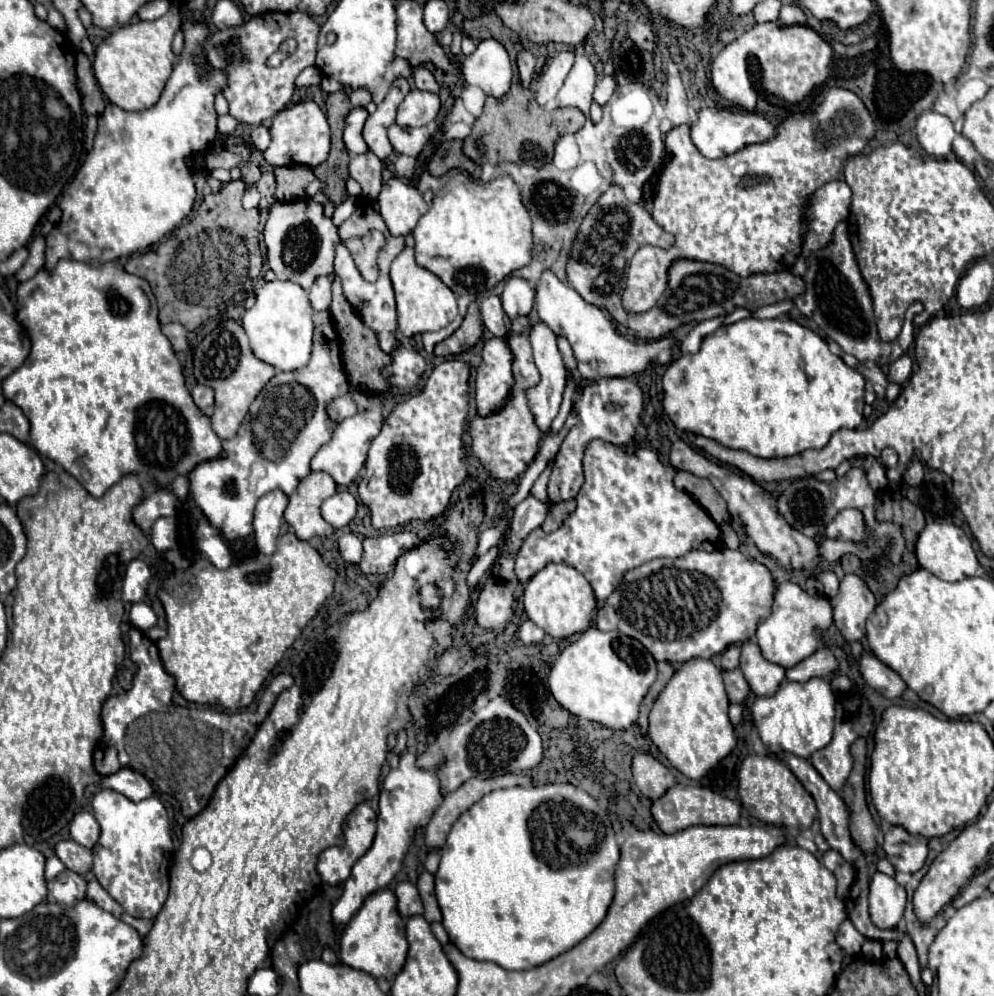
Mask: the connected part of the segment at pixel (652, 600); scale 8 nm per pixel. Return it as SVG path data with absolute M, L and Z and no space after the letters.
M722 548L712 554L692 550L682 558L650 560L628 572L616 592L606 600L606 606L596 612L596 628L602 632L620 630L626 636L636 638L658 662L666 660L670 664L682 664L690 658L712 658L734 642L754 640L758 622L770 614L774 588L776 584L770 570L740 550Z

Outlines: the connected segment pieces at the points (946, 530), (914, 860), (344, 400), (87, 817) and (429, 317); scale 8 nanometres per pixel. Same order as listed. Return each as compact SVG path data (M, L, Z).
M926 524L926 528L920 532L916 542L916 556L918 564L926 570L930 570L934 576L946 580L946 582L958 582L968 576L976 576L978 560L972 550L970 538L964 534L962 528L954 524Z
M892 826L890 832L884 836L882 844L886 858L894 866L896 872L912 874L922 868L926 856L928 856L928 844L920 836L908 834L900 826Z
M348 392L348 394L342 394L342 396L334 398L334 400L328 404L326 410L328 410L330 420L334 420L334 422L342 422L344 418L354 416L354 414L358 412L358 406L356 406L352 394Z
M78 812L70 822L70 834L72 834L72 840L76 840L78 844L92 848L98 842L100 826L90 812Z
M404 248L390 268L390 278L394 284L396 294L396 308L398 308L398 328L404 336L414 336L430 330L440 330L448 326L456 314L456 296L454 292L430 270L422 268L414 260L414 248Z

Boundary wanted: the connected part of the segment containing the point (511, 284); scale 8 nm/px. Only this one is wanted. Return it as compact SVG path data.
M510 276L506 280L504 292L502 292L502 308L510 320L516 316L528 316L534 308L534 290L524 278Z

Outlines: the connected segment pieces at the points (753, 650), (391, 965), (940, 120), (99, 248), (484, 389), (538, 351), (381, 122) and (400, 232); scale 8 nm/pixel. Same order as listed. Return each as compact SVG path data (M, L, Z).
M744 642L740 650L740 670L744 672L744 678L754 690L754 694L774 694L774 690L778 690L784 680L784 668L762 658L762 652L756 642Z
M378 890L378 892L370 894L370 898L366 898L362 908L352 916L352 920L344 928L344 934L342 934L342 940L340 940L340 960L348 966L354 966L356 970L364 970L364 972L372 974L374 978L384 976L384 978L392 980L402 970L402 966L406 962L406 954L408 954L406 928L404 928L402 916L398 914L398 904L396 904L394 892L392 890Z
M924 112L916 122L916 136L926 154L942 158L952 152L952 140L956 136L950 118L938 112Z
M186 20L182 24L184 32L184 52L160 96L160 100L142 112L126 112L114 104L108 104L98 120L98 134L94 148L88 154L84 166L78 170L74 182L62 192L58 205L62 212L60 224L46 238L46 268L52 270L58 260L74 258L82 262L102 264L106 260L118 260L120 256L130 256L156 244L166 232L174 230L182 218L192 210L196 190L194 172L186 166L184 158L188 154L202 152L210 146L216 136L216 110L214 94L224 88L226 76L218 70L208 70L208 80L200 80L198 68L194 64L194 54L202 48L208 26Z
M492 338L484 344L482 362L476 370L476 404L478 414L488 416L504 406L510 386L514 384L512 378L512 352L504 338Z
M544 322L534 324L528 336L530 336L530 344L534 348L536 368L540 370L540 382L536 386L532 386L532 388L526 390L526 400L528 400L530 412L534 416L534 422L536 422L538 430L540 430L540 434L548 434L550 424L556 418L556 414L560 410L560 404L562 404L562 394L564 394L564 388L566 388L566 376L568 376L568 372L566 372L562 354L560 354L558 346L556 346L556 334Z
M396 80L392 84L390 94L378 104L376 112L368 116L366 126L364 126L364 140L368 144L368 148L380 158L386 160L392 154L392 144L386 136L386 130L394 124L396 120L396 110L400 106L400 102L406 98L406 94L410 92L410 84L408 80Z
M390 178L378 196L378 210L384 218L392 236L406 236L414 230L418 218L430 206L424 202L422 194L402 182L400 178Z

